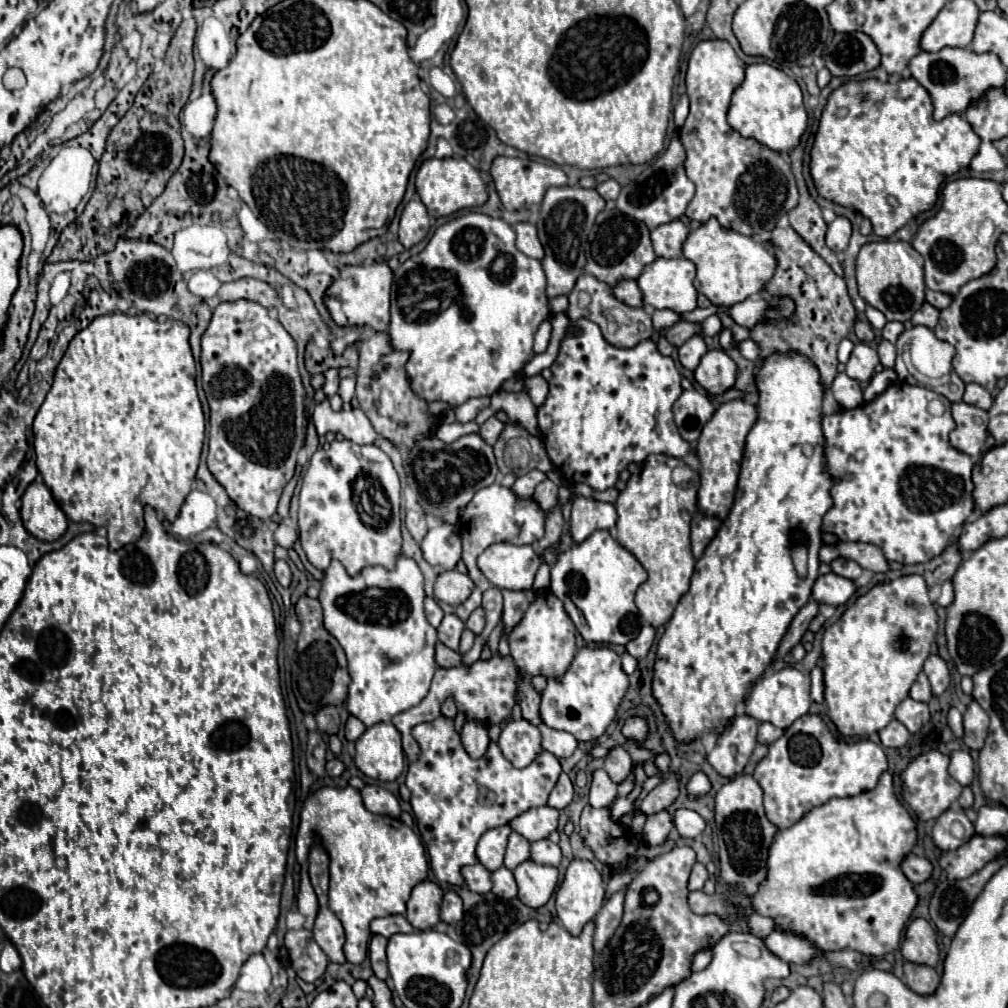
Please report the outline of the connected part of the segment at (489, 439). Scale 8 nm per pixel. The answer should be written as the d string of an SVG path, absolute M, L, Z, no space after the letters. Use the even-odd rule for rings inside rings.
M490 417L484 425L480 425L478 435L480 435L488 445L494 445L502 429L504 429L504 423L500 423L496 417Z

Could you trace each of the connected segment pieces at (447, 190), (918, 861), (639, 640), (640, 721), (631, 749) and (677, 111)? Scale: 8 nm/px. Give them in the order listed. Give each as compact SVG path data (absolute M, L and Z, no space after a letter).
M426 159L416 171L416 193L426 205L430 217L448 217L460 209L480 207L486 203L488 193L486 185L480 179L480 173L466 159Z
M908 853L904 859L902 859L902 865L900 865L902 873L906 875L908 881L912 883L924 883L930 875L932 875L932 865L926 857L918 857L914 853Z
M646 623L646 625L642 627L640 635L626 645L626 651L628 651L632 657L636 657L636 659L646 657L646 653L650 651L650 647L652 647L652 643L654 643L654 637L656 637L656 629Z
M628 717L624 721L624 725L622 725L622 735L634 739L636 743L644 743L648 739L648 735L650 735L646 719L644 717Z
M627 739L624 747L629 752L634 765L639 764L643 766L652 754L651 751L645 748L637 747L635 743L630 739Z
M683 94L674 109L674 123L678 129L684 124L688 113L689 98L686 94Z

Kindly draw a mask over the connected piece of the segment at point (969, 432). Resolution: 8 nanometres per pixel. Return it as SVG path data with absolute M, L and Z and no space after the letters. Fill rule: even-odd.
M960 401L952 403L952 417L956 421L956 429L950 431L950 445L970 457L980 457L988 437L988 413Z

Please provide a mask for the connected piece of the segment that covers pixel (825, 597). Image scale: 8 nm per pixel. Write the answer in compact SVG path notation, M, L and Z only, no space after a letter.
M828 573L828 575L820 575L814 583L812 589L812 599L818 603L826 603L826 605L844 605L852 595L854 595L856 587L850 579L840 577L836 573Z

